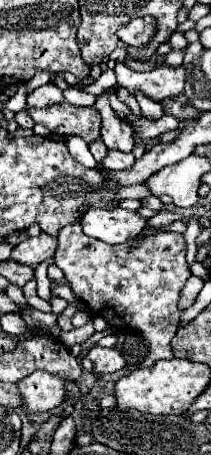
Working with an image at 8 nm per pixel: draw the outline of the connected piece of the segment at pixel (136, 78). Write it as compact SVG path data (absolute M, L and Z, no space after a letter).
M125 63L115 65L115 75L117 75L117 85L111 89L113 95L123 87L131 95L135 91L141 91L143 95L163 101L171 95L181 95L185 87L185 67L169 67L167 63L155 65L151 71L133 71Z

